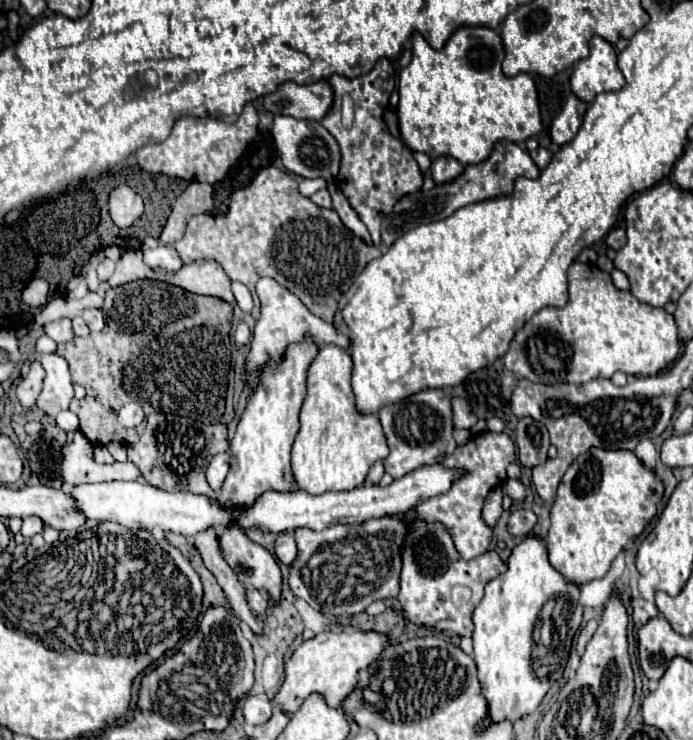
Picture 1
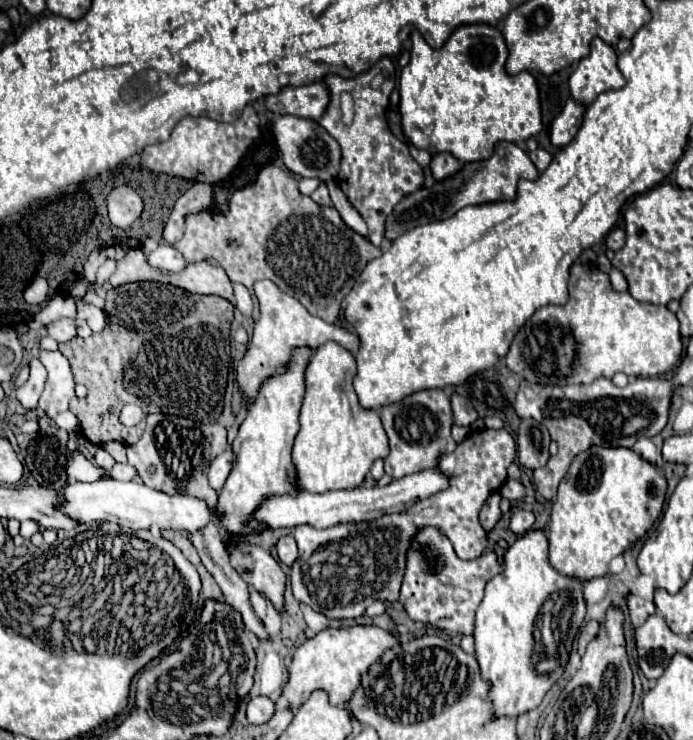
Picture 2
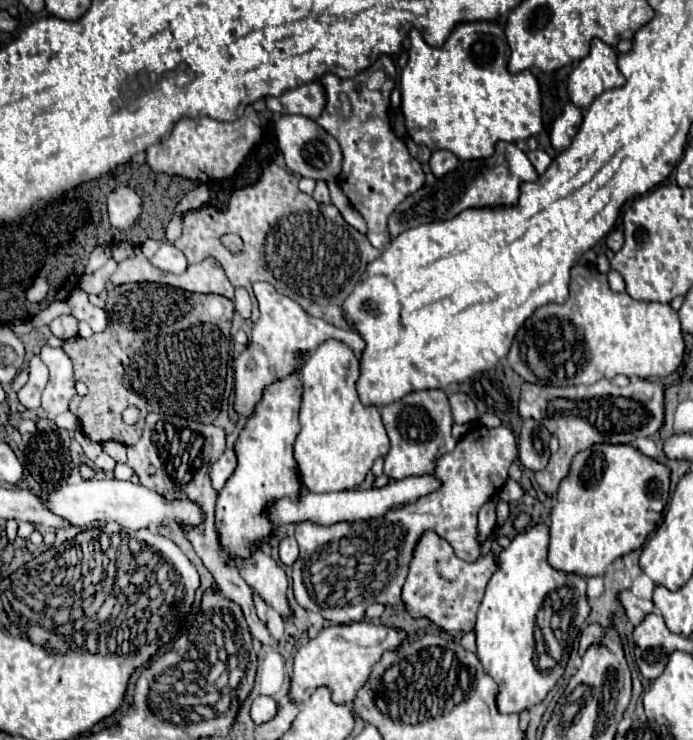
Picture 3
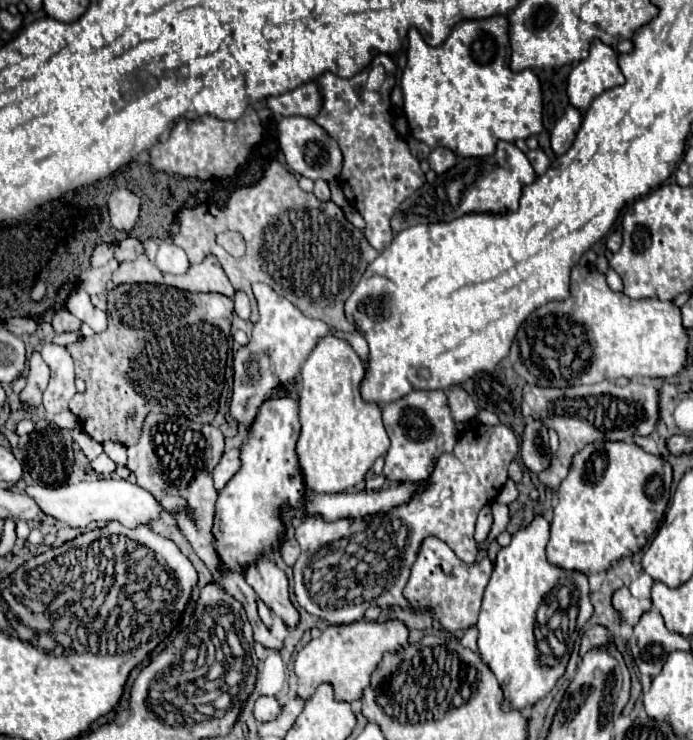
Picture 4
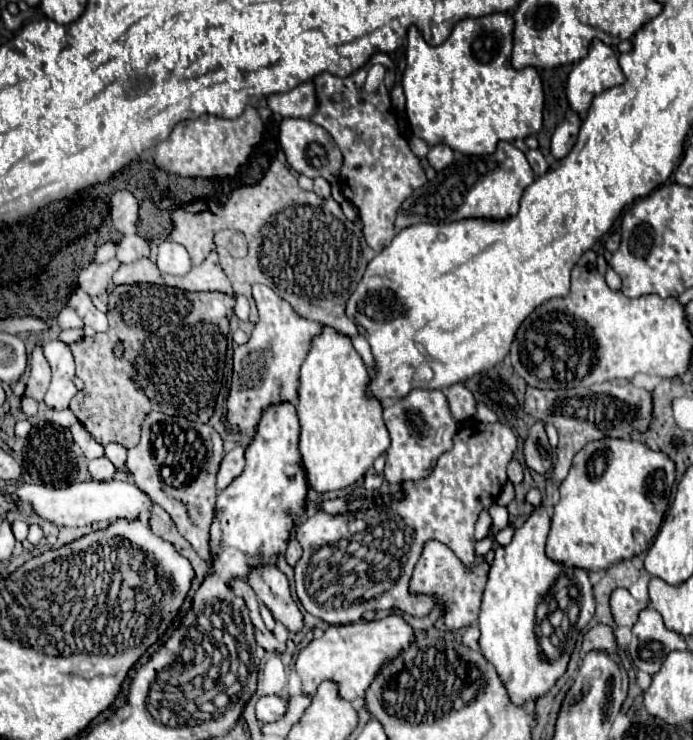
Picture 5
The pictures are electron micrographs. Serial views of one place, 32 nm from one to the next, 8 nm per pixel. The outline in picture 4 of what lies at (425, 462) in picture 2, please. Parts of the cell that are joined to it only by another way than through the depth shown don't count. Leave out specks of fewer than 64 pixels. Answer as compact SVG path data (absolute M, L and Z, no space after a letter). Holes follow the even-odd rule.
M412 390L408 396L382 406L382 418L392 440L392 446L386 454L384 476L392 484L426 480L434 470L438 456L454 448L456 424L442 390Z

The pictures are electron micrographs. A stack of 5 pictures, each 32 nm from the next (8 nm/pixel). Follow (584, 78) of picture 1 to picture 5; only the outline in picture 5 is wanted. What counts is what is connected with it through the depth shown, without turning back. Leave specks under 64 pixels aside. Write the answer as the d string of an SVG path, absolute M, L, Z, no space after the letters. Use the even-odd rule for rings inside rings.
M594 38L588 48L588 56L582 58L568 74L566 96L570 108L580 116L580 120L584 120L592 98L612 86L622 84L624 80L626 78L618 64L618 54Z

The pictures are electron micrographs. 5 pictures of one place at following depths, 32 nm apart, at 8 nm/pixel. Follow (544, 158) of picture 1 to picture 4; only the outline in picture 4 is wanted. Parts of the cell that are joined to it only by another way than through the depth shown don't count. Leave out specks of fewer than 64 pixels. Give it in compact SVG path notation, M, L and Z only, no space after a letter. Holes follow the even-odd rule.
M538 148L538 150L530 150L526 156L528 156L534 172L536 172L538 176L542 176L542 172L546 172L546 168L548 168L548 156L546 156L540 148Z

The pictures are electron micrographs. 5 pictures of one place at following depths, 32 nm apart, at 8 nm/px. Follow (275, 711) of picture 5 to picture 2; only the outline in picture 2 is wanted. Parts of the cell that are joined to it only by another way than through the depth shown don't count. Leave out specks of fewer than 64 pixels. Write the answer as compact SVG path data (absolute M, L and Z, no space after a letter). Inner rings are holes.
M256 696L248 704L248 722L264 724L274 716L274 702L268 696Z

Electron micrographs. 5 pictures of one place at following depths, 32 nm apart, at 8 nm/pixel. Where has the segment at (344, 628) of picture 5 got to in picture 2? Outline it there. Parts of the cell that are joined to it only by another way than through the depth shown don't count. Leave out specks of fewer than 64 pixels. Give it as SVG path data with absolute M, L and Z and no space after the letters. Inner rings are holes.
M330 626L318 632L312 640L306 640L294 654L290 664L288 684L284 688L284 698L290 702L292 708L298 708L302 702L310 698L314 690L326 690L330 696L330 704L346 706L356 688L362 682L362 676L370 670L374 662L380 660L382 652L390 650L398 644L398 636L390 630L382 630L378 626Z

